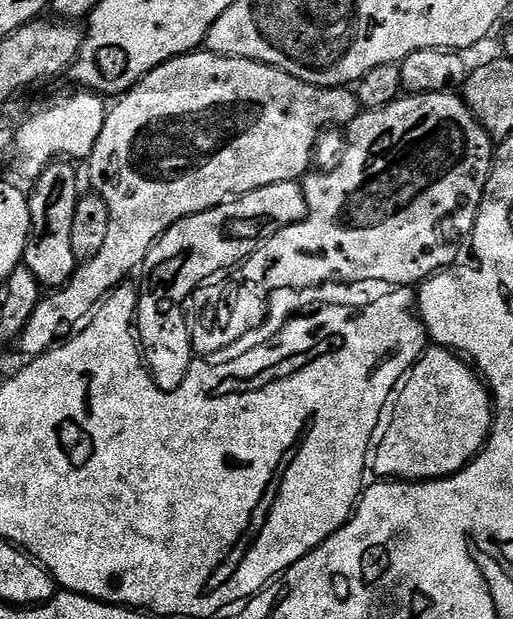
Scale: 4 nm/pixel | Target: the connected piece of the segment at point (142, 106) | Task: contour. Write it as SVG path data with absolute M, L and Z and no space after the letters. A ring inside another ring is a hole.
M199 49L191 55L180 55L177 59L170 59L167 63L161 63L155 71L149 71L131 91L126 92L115 103L118 104L115 107L113 104L109 108L104 121L104 129L100 129L100 137L96 141L88 160L90 183L94 186L91 187L93 194L101 195L103 201L108 205L108 213L110 214L108 237L104 237L104 245L100 249L100 253L85 260L81 265L75 266L74 275L67 283L51 294L54 295L51 299L48 299L48 297L40 299L35 307L35 312L32 313L31 319L28 320L20 336L20 344L22 343L20 351L26 357L42 355L45 351L49 351L51 347L63 342L115 287L125 284L129 280L126 278L133 271L135 274L141 268L150 247L174 222L178 222L189 215L200 214L201 211L212 210L212 208L220 206L227 200L260 189L262 186L276 185L277 182L301 180L311 170L314 158L314 143L317 141L318 135L331 125L340 125L336 123L350 124L360 113L357 94L345 86L317 87L284 73L279 67L269 67L266 63L258 63L254 59L235 59L228 55L215 55L206 49Z

